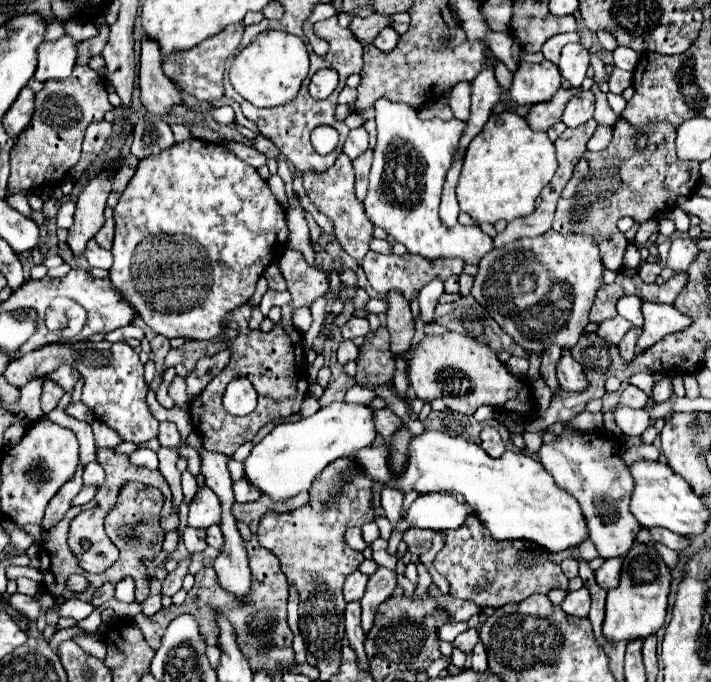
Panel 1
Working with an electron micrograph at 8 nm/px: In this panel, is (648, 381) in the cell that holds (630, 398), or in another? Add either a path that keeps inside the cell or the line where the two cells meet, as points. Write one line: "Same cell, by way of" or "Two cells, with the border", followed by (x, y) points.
Two cells, with the border (626, 384), (632, 384), (633, 386), (640, 388), (645, 394), (647, 394), (647, 396), (649, 396)

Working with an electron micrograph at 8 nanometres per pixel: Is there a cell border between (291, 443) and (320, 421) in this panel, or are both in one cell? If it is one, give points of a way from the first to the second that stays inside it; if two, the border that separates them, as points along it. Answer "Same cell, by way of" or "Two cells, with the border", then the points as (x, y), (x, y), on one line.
Same cell, by way of (305, 436)

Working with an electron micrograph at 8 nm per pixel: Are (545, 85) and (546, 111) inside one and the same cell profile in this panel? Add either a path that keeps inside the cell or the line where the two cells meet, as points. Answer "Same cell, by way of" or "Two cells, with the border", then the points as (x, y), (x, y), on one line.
Two cells, with the border (530, 107), (534, 106), (535, 104), (540, 104), (541, 102), (548, 102), (562, 88)

